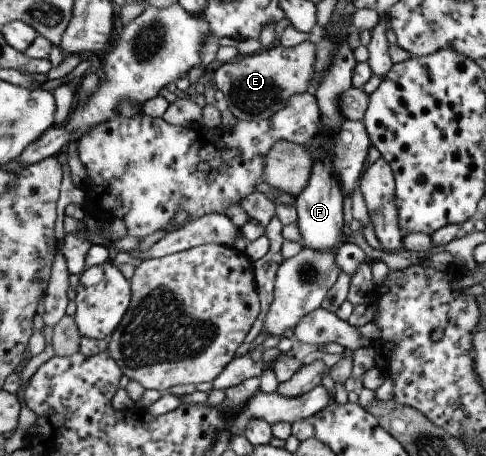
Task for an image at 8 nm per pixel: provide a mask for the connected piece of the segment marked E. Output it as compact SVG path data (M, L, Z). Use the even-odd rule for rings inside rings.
M309 40L294 46L273 44L253 54L240 56L221 65L211 74L212 84L221 89L228 108L241 121L268 120L280 109L285 109L291 97L312 91L313 65L317 47Z

